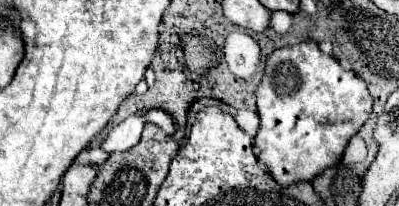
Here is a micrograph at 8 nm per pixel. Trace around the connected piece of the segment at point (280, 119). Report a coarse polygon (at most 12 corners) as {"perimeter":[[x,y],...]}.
{"perimeter":[[312,40],[268,56],[256,154],[280,186],[336,166],[372,112]]}

